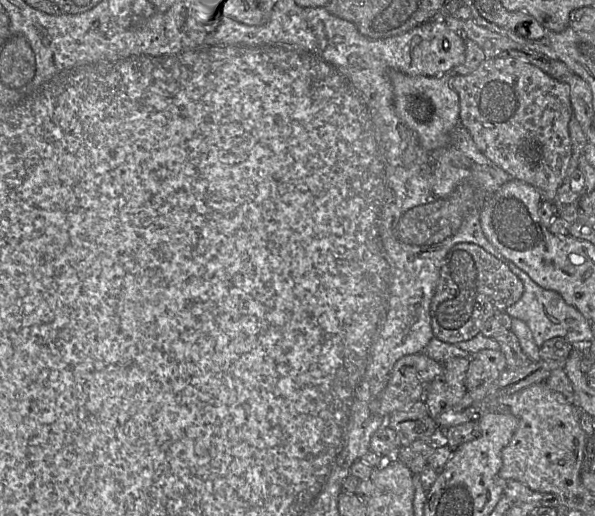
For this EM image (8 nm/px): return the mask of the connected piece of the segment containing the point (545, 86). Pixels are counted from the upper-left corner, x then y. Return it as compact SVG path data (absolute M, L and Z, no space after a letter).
M510 57L486 58L473 72L465 75L453 75L450 79L450 85L459 97L460 124L469 131L473 141L481 153L483 153L493 164L511 175L513 179L523 181L536 188L543 201L553 203L557 190L566 174L571 157L571 142L568 124L573 114L569 99L569 85L550 77L541 69L529 62Z

